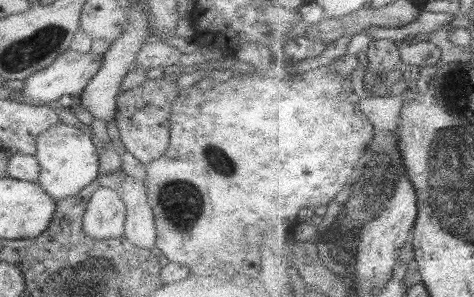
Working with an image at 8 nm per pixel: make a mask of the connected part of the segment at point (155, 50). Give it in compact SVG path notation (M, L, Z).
M150 34L137 53L133 70L136 66L147 71L158 66L173 66L179 62L181 56L183 53L175 46L169 45L163 38Z

